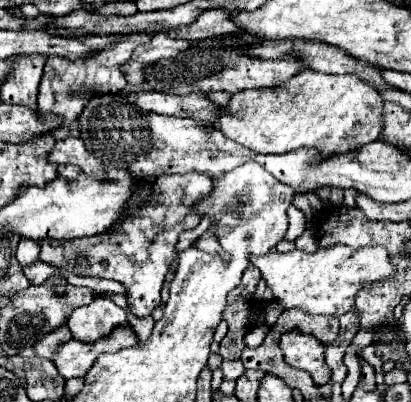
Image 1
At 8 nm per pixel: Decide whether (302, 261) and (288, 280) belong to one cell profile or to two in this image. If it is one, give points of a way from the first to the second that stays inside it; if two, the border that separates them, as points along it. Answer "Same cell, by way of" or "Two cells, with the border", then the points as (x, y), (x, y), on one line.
Same cell, by way of (300, 274)

